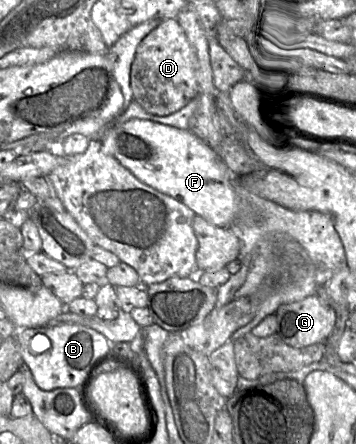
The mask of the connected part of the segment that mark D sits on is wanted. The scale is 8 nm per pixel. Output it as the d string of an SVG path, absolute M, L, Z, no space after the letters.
M162 19L137 47L130 72L134 100L158 116L182 109L199 95L198 66L196 51L181 25L176 19Z

